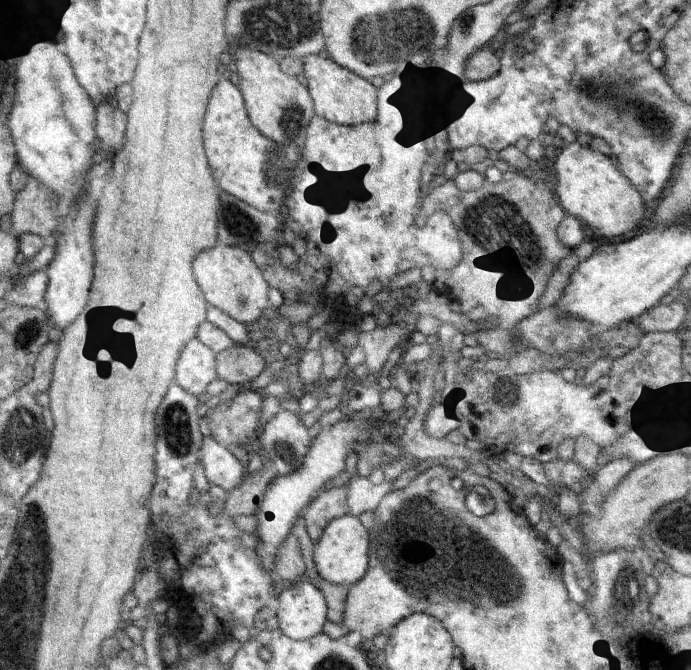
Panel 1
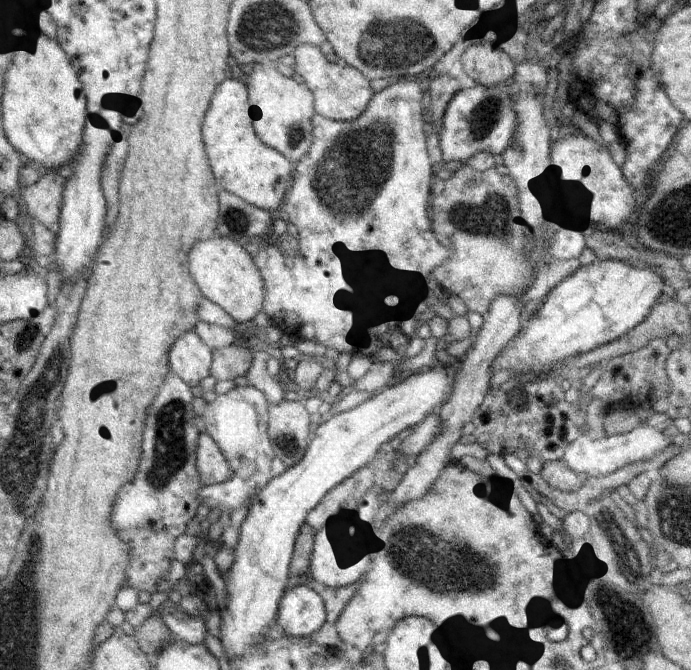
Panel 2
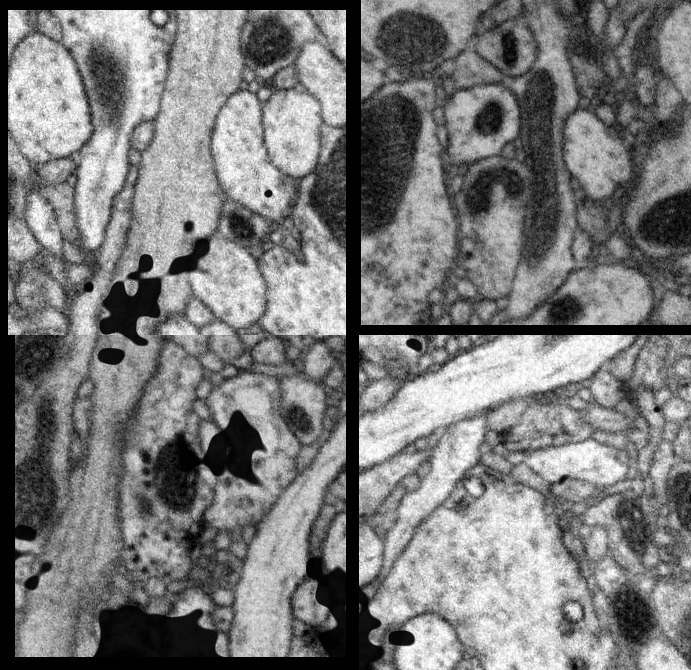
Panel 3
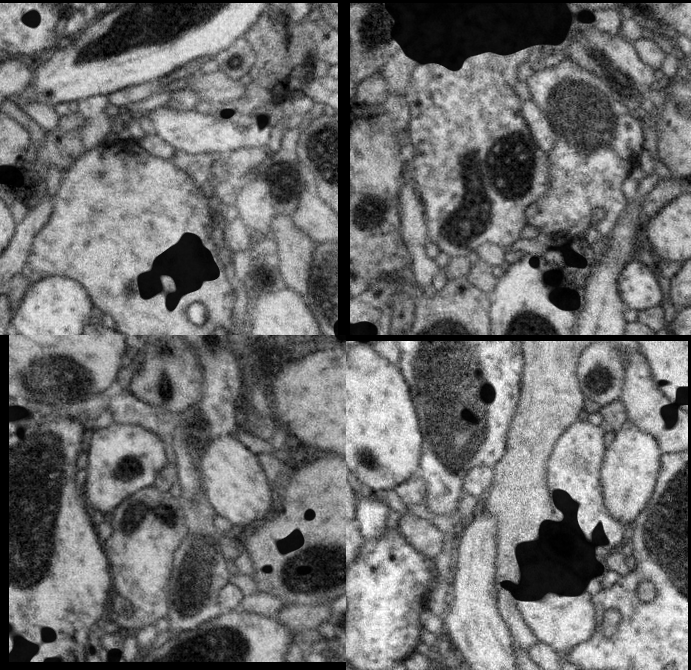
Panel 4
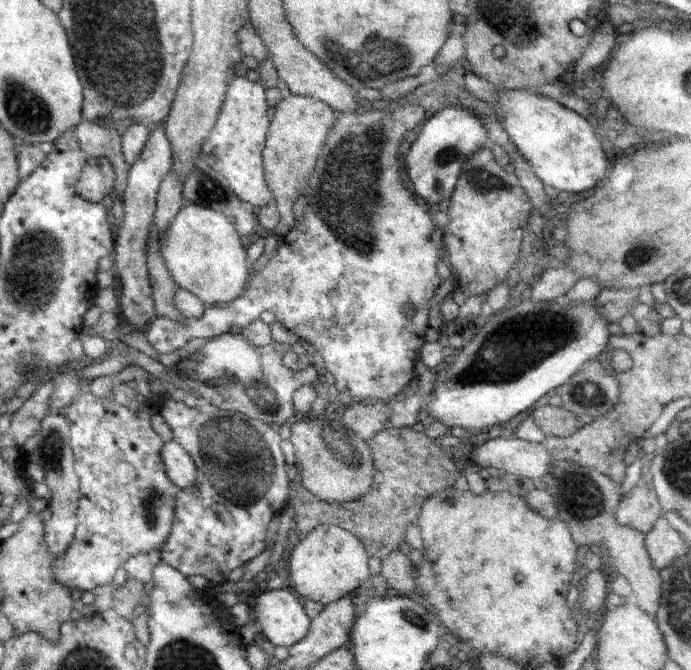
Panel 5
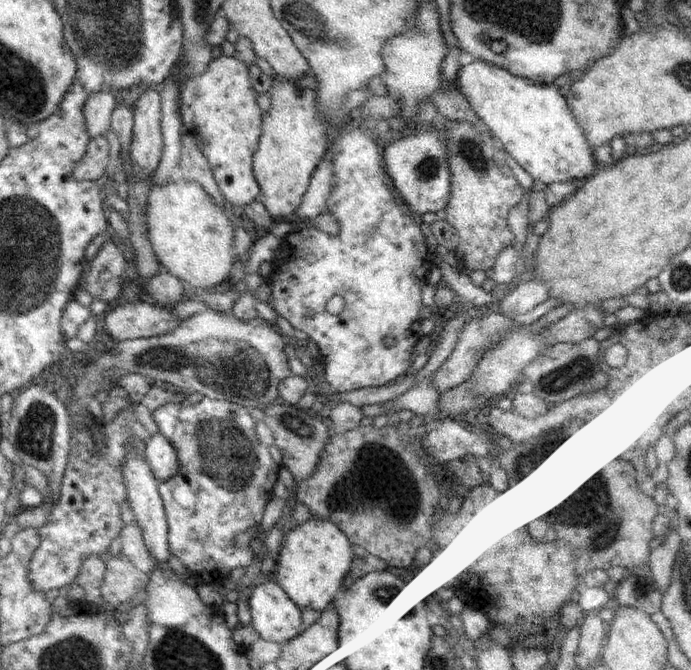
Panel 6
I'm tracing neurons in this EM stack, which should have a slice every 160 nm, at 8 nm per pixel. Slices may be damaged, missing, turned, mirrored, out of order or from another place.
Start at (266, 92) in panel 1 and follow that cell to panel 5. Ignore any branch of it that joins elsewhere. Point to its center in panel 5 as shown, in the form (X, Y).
(301, 126)

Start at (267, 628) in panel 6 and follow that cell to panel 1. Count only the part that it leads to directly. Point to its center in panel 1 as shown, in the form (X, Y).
(302, 610)

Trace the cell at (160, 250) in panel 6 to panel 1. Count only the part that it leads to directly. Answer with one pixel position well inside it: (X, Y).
(232, 283)

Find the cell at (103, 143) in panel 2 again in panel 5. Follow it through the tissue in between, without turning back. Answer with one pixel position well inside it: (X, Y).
(126, 8)

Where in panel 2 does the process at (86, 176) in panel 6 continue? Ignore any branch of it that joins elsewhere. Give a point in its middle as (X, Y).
(44, 201)

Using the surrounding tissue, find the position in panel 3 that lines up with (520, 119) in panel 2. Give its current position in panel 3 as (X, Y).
(535, 108)

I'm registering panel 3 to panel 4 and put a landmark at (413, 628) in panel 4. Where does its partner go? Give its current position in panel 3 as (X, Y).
(78, 297)

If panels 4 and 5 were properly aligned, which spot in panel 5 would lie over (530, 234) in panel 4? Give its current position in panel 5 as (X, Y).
(181, 567)

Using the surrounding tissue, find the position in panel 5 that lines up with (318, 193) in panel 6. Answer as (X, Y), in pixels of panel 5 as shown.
(323, 199)

